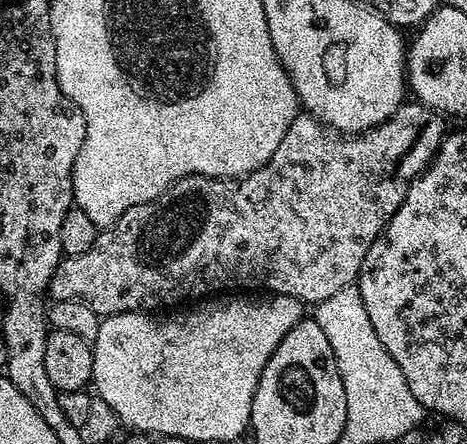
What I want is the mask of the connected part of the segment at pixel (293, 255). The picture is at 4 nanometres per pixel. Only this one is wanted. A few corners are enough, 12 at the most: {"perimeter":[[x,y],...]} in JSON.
{"perimeter":[[300,114],[240,180],[182,176],[64,256],[102,318],[227,284],[317,305],[445,135]]}

